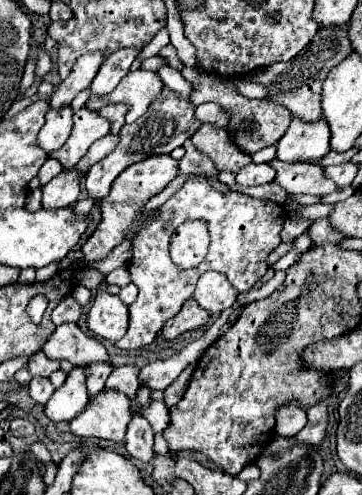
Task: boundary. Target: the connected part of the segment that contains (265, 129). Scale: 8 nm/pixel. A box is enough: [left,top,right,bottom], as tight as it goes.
[159,43,291,154]

